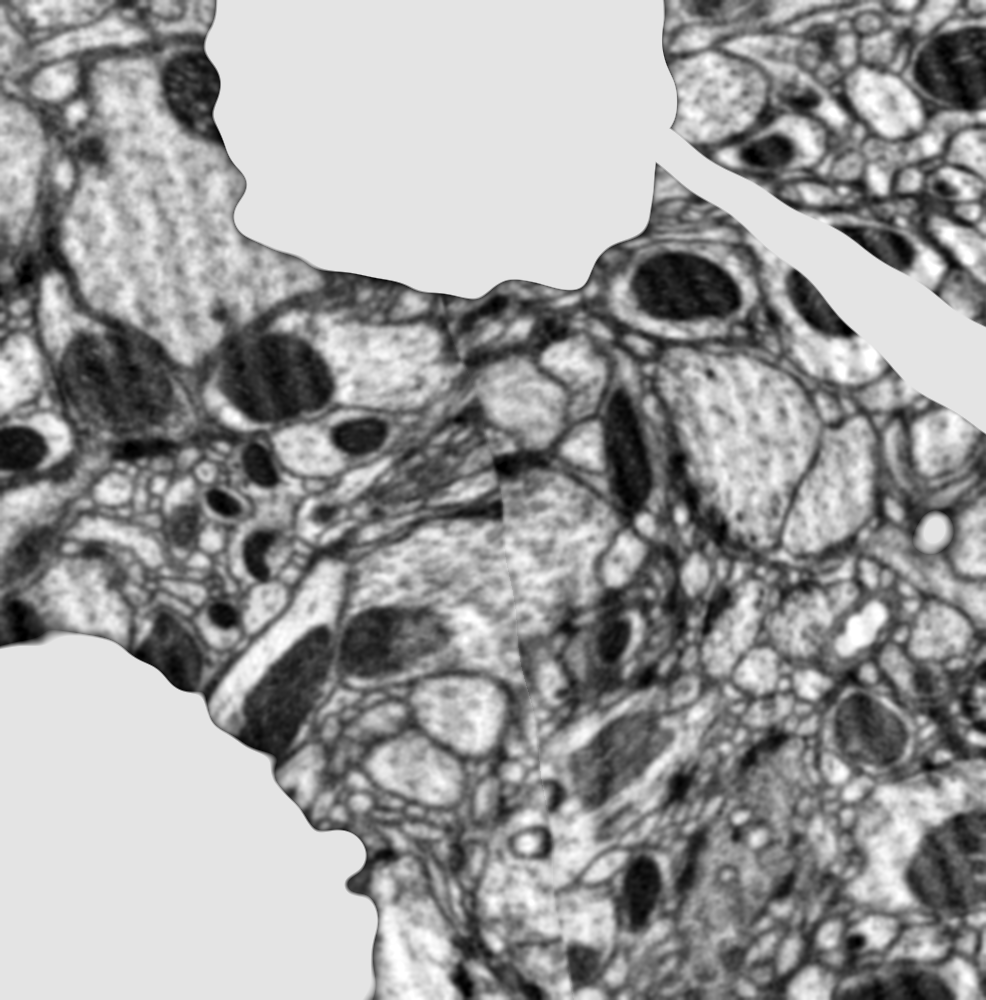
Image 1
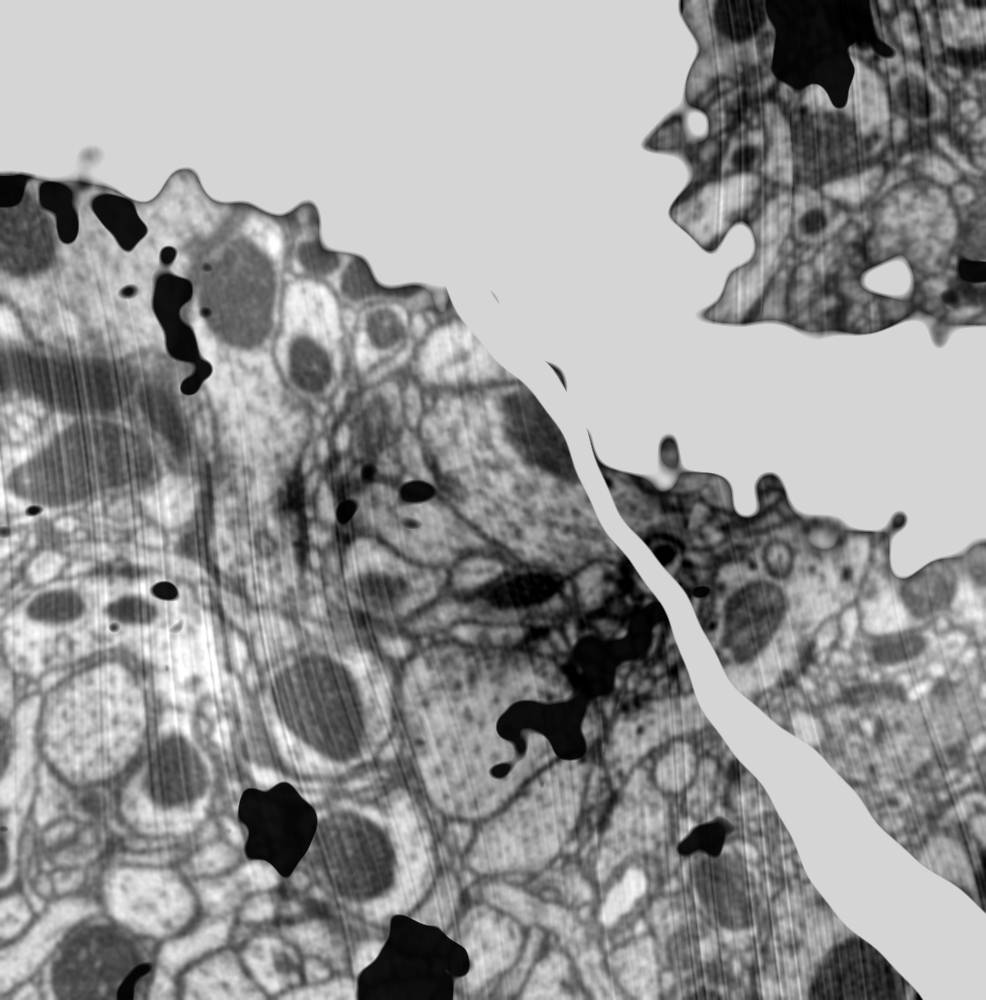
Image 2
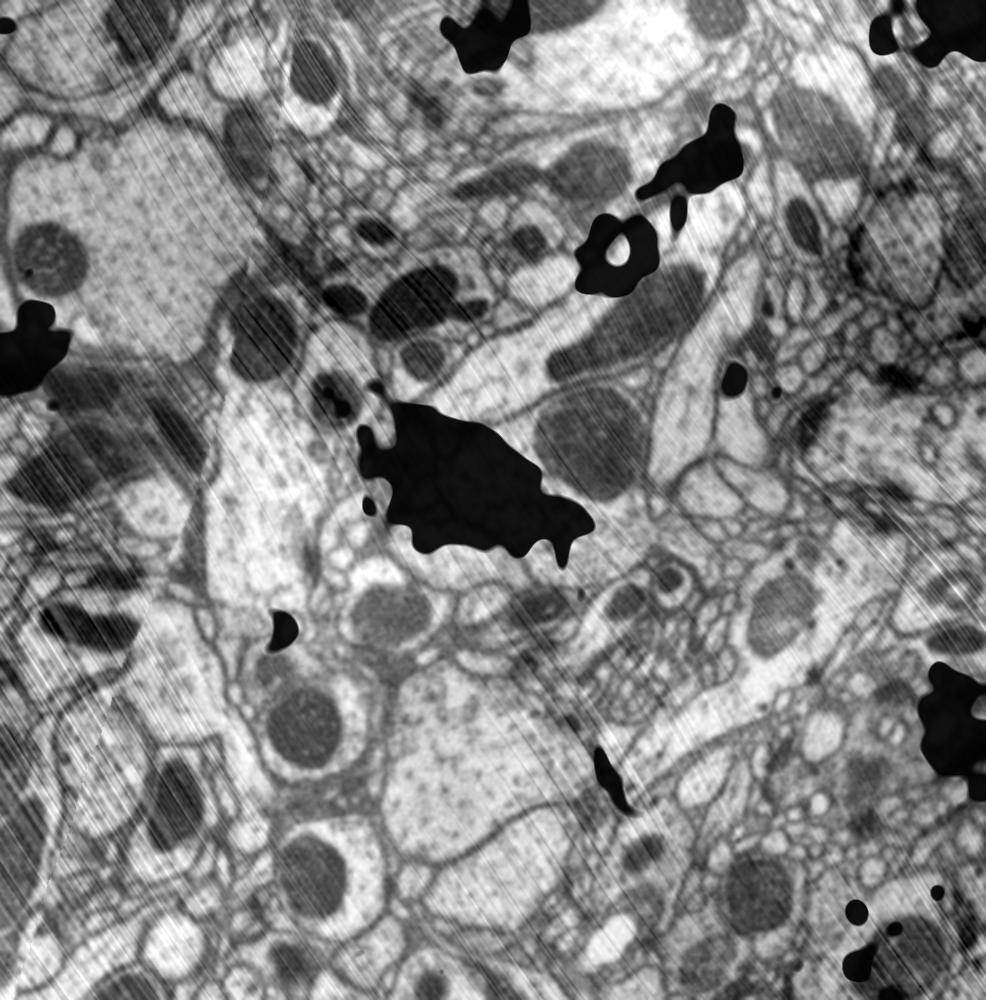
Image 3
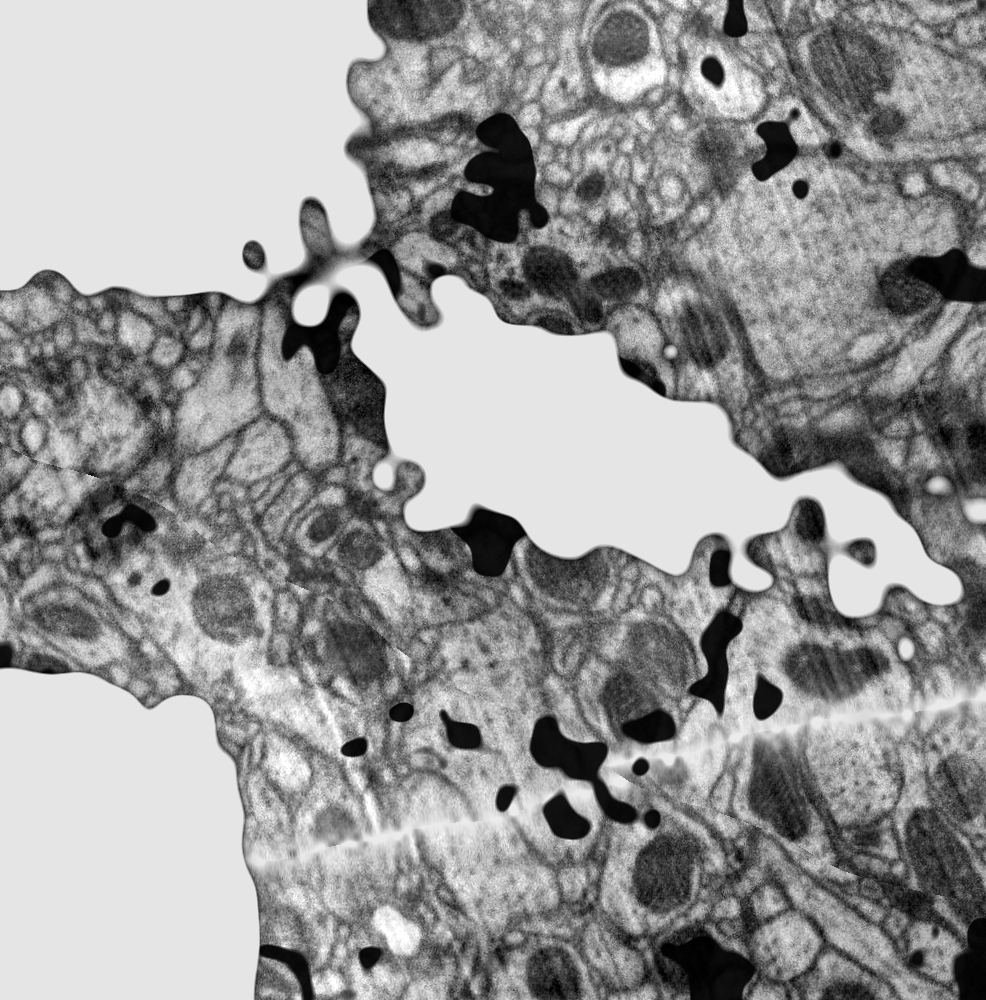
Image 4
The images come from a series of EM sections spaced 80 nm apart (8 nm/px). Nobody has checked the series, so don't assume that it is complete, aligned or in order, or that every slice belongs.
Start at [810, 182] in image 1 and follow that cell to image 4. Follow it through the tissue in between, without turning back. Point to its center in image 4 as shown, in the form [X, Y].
[780, 660]

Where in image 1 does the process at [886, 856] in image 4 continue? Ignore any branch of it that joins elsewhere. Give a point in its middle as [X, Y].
[795, 91]

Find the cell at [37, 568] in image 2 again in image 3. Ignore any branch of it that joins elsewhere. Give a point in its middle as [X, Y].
[45, 579]

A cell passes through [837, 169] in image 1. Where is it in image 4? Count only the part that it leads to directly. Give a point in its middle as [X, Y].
[769, 900]

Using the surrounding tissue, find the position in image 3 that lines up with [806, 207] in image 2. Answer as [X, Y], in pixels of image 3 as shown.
[796, 199]

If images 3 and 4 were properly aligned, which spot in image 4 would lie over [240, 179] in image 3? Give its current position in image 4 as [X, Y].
[723, 190]

